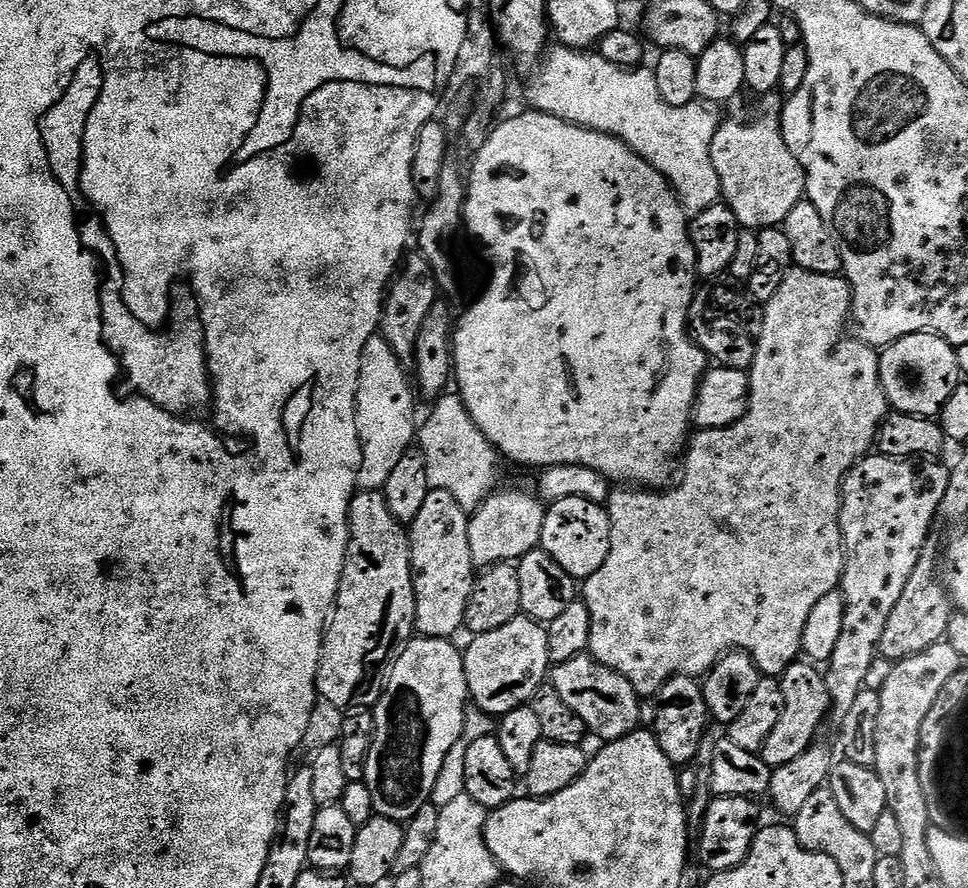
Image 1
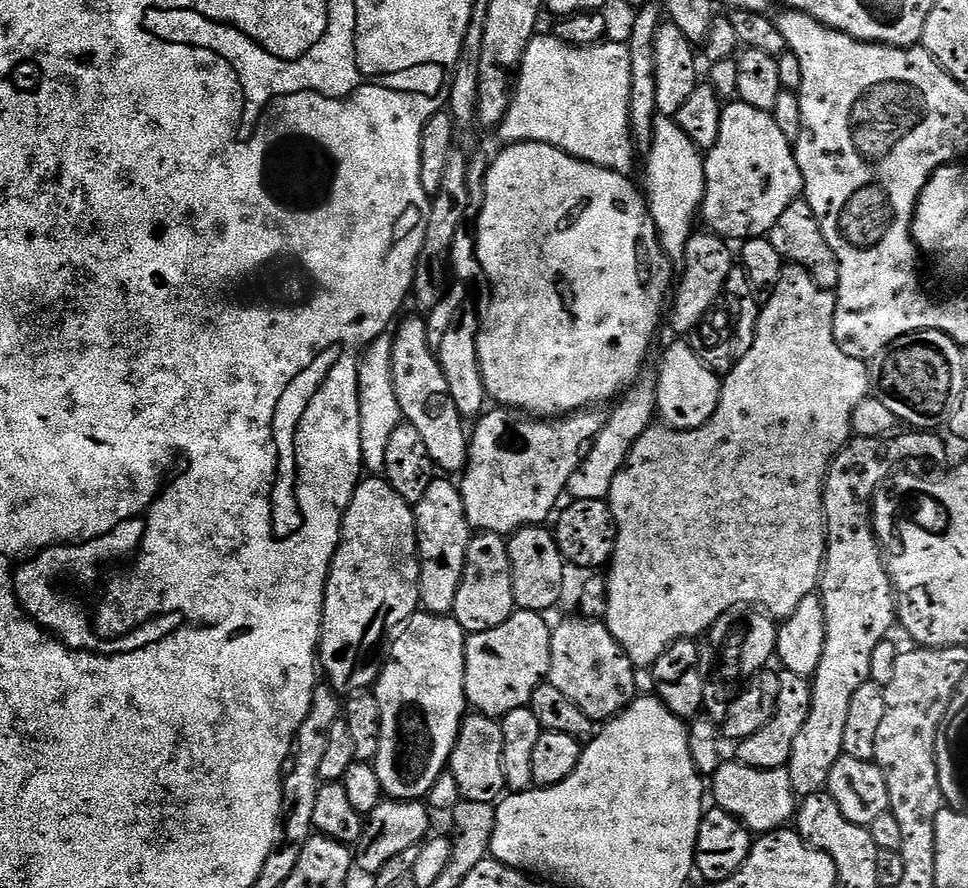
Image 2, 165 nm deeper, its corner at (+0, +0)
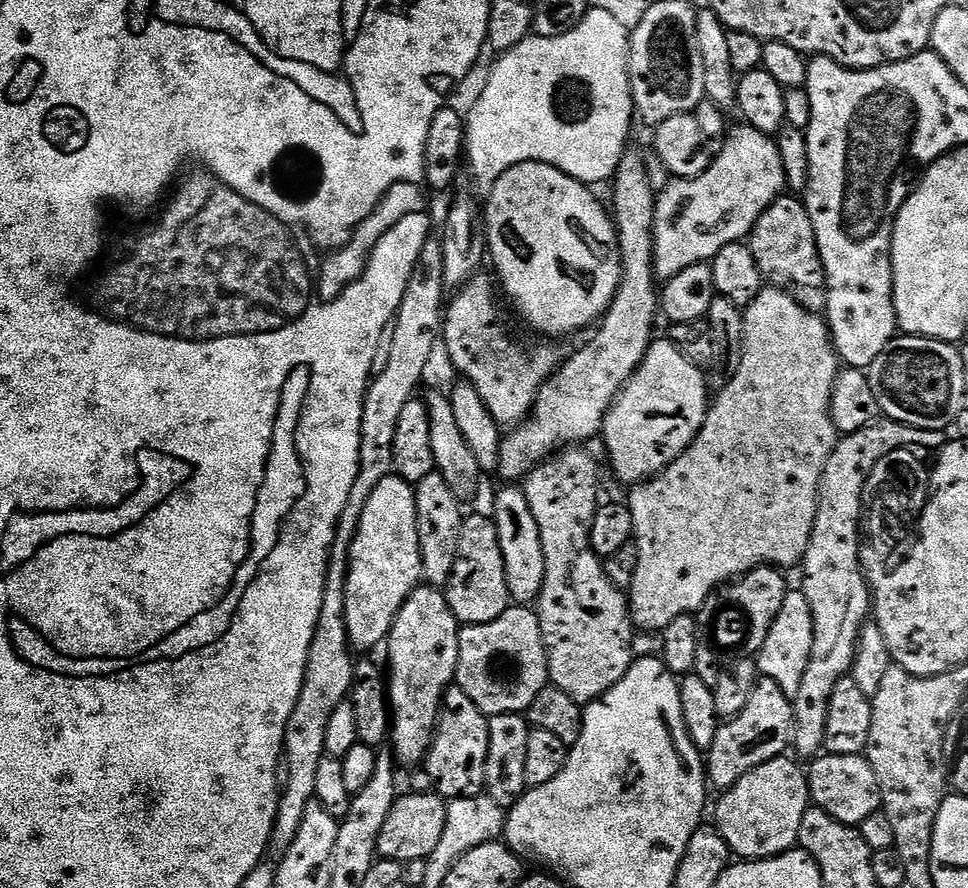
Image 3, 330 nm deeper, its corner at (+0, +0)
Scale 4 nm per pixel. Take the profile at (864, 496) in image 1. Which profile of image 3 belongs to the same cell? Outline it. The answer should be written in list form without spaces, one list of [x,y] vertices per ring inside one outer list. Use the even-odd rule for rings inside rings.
[[[884,418],[857,432],[841,435],[826,462],[814,530],[802,561],[802,590],[810,602],[810,612],[814,614],[814,650],[810,650],[810,666],[806,666],[802,686],[798,686],[798,694],[792,700],[796,715],[794,752],[796,748],[797,757],[815,758],[821,755],[834,686],[851,673],[860,632],[869,623],[872,612],[872,593],[864,567],[860,565],[864,484],[874,466],[878,466],[886,454],[928,448],[935,440],[938,440],[937,433],[923,432],[920,428]]]

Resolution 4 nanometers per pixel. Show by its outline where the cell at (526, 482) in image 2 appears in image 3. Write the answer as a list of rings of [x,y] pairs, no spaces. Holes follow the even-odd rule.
[[[625,151],[620,159],[611,185],[610,212],[620,242],[620,285],[616,296],[598,327],[591,333],[592,340],[586,341],[569,360],[567,357],[561,363],[540,387],[530,415],[515,425],[509,436],[507,433],[501,439],[498,476],[504,482],[523,481],[537,464],[543,464],[553,454],[569,446],[583,445],[583,440],[592,440],[595,436],[597,439],[601,435],[606,414],[612,408],[612,401],[638,370],[648,347],[652,345],[652,327],[660,312],[658,277],[652,264],[652,227],[657,193],[654,188],[652,192],[652,180],[648,177],[643,158],[632,151]]]

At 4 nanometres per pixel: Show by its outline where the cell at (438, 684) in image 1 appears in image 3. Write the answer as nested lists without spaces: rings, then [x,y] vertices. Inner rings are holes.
[[[431,586],[415,588],[396,615],[386,641],[386,687],[392,718],[390,748],[401,765],[419,765],[427,757],[442,715],[445,691],[453,687],[456,678],[461,627],[443,591]]]

